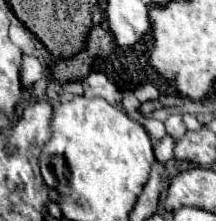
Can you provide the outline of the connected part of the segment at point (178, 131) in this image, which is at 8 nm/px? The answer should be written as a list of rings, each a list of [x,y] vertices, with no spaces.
[[[169,115],[169,119],[165,121],[165,127],[167,127],[167,133],[169,133],[175,141],[179,141],[179,139],[187,133],[181,115]]]

